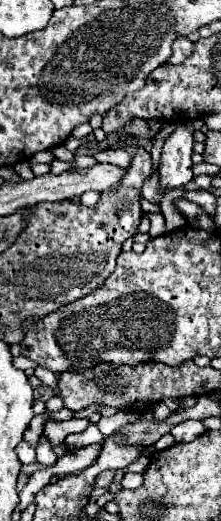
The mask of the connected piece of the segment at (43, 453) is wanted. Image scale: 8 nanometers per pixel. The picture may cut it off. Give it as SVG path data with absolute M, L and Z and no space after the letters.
M42 434L40 443L36 448L36 460L44 466L52 466L56 463L57 459L50 442L46 436Z

